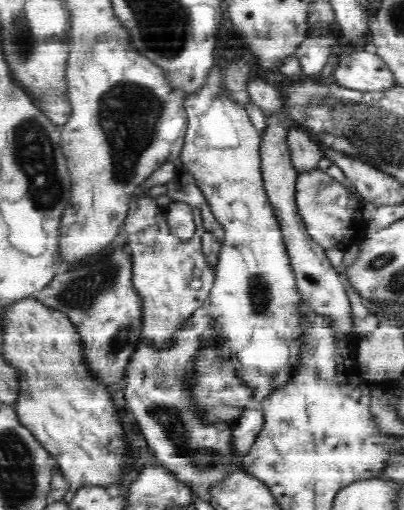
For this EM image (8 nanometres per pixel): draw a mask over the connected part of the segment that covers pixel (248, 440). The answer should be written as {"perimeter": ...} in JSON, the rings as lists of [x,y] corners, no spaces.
{"perimeter":[[[254,405],[251,408],[245,408],[237,422],[235,422],[235,430],[233,430],[234,442],[236,450],[245,456],[257,441],[259,432],[264,427],[264,416],[262,409]]]}

